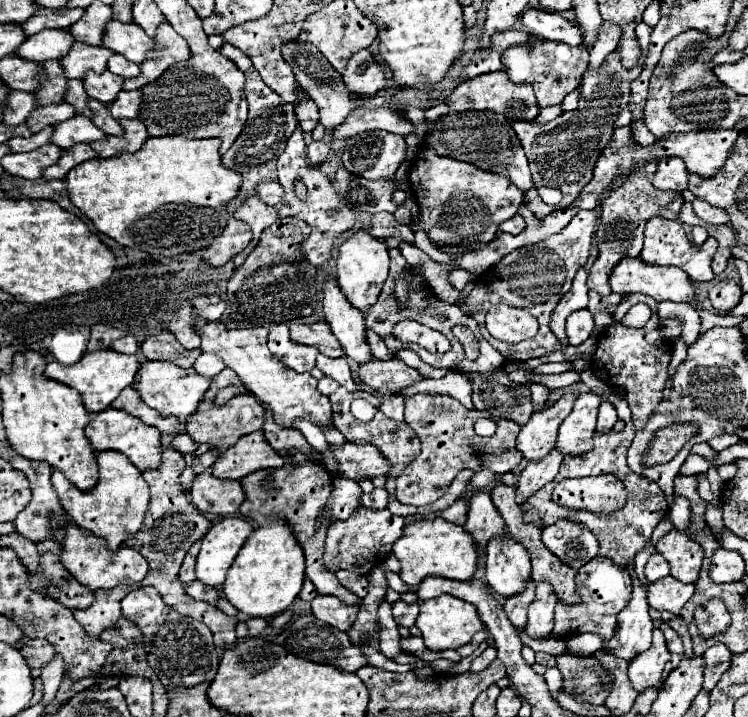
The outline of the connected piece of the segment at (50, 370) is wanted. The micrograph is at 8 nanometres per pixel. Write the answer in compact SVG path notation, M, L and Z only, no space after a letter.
M96 350L96 352L86 352L76 364L64 366L56 360L50 360L46 366L46 376L52 380L58 380L70 388L76 388L82 396L82 402L88 412L100 412L108 408L116 400L116 396L126 388L134 384L134 378L140 370L140 362L136 356L126 356L116 350Z

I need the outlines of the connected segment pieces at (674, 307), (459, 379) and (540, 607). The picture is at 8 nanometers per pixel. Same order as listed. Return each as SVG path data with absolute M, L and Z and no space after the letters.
M658 302L657 313L663 317L674 317L682 320L682 334L680 338L684 338L686 346L692 346L698 340L698 332L700 332L700 316L698 312L686 304L686 302Z
M450 370L444 378L440 380L422 380L418 384L408 386L406 390L402 390L404 396L416 394L416 392L436 392L436 394L448 394L454 396L456 400L460 400L462 405L471 410L474 408L472 402L472 387L468 384L466 376L460 372Z
M540 582L536 586L536 598L528 608L528 624L526 624L526 632L532 638L546 638L552 632L556 600L558 598L552 586L548 586L546 582Z

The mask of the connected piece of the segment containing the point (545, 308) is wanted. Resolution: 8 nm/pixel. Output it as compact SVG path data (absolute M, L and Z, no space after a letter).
M580 210L572 218L572 222L562 232L558 232L556 236L550 236L544 242L530 244L530 246L524 246L524 248L518 248L518 250L510 252L494 268L486 270L484 274L480 274L476 278L474 290L462 300L462 306L470 310L470 316L480 326L484 324L484 316L486 316L486 312L492 304L508 304L508 306L520 306L520 308L532 306L532 314L540 320L538 334L534 338L526 340L524 344L504 344L500 340L492 340L490 334L484 334L484 338L506 360L522 362L522 360L528 360L528 358L536 358L536 356L544 356L548 352L562 350L562 342L554 336L554 332L548 326L550 324L550 314L554 312L554 308L556 308L558 300L564 296L564 292L570 290L572 278L578 272L578 268L586 264L596 220L598 220L596 210Z

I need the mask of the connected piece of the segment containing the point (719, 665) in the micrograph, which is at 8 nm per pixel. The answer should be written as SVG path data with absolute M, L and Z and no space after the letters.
M714 644L704 652L704 660L706 660L706 670L704 670L704 690L712 690L716 686L716 682L720 680L720 676L728 670L732 654L728 648L724 648L722 644Z

